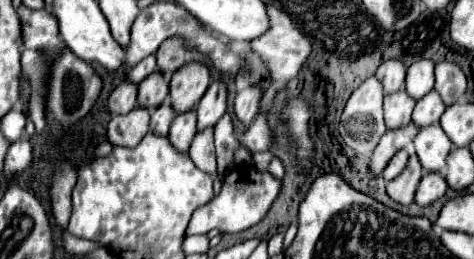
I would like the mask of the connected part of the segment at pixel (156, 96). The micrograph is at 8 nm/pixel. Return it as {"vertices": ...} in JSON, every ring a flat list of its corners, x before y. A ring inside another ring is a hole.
{"vertices":[[152,72,144,82,138,86,138,106,144,106,148,110,158,108,168,98,168,78,164,74]]}

